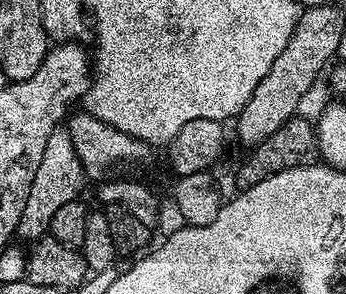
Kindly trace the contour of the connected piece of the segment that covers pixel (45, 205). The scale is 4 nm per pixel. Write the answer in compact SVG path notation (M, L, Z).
M56 128L46 142L41 164L37 167L36 176L33 177L25 209L22 210L21 220L18 221L16 238L25 243L42 238L50 230L54 213L57 213L62 205L67 205L69 201L77 199L82 194L80 191L90 173L85 160L77 157L77 153L74 152L73 141L70 140L66 128Z

